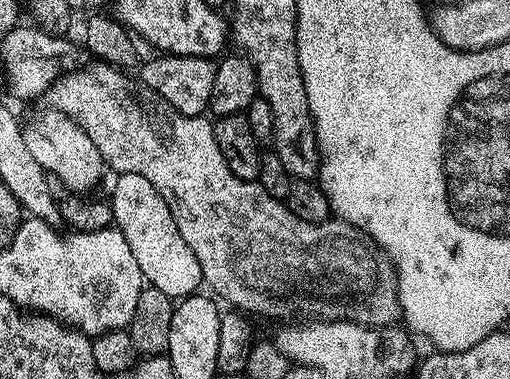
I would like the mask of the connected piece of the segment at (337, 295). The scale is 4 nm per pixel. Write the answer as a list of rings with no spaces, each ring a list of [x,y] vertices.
[[[98,60],[92,61],[90,64],[84,64],[69,71],[68,74],[62,74],[47,90],[45,95],[46,105],[50,109],[72,118],[83,129],[85,136],[89,136],[89,140],[93,140],[93,144],[97,144],[97,152],[101,152],[104,163],[110,169],[112,166],[116,175],[136,174],[137,176],[145,176],[145,180],[149,180],[149,184],[153,184],[153,188],[157,188],[157,192],[165,200],[165,204],[177,224],[177,232],[181,232],[181,240],[185,240],[185,244],[189,244],[189,248],[193,248],[193,256],[197,256],[197,264],[201,264],[204,283],[208,287],[211,285],[216,290],[214,293],[224,303],[227,301],[231,305],[228,307],[239,312],[246,312],[251,316],[260,314],[263,318],[295,320],[300,316],[314,316],[319,320],[342,320],[355,322],[359,326],[374,326],[376,328],[394,326],[400,321],[399,284],[395,277],[395,268],[391,264],[391,259],[367,235],[362,234],[359,229],[348,222],[338,220],[310,222],[309,220],[301,220],[301,216],[297,216],[292,212],[286,201],[269,196],[269,192],[265,192],[265,188],[260,186],[258,181],[246,182],[237,176],[233,176],[233,172],[229,172],[229,164],[225,164],[225,156],[221,156],[221,148],[217,148],[214,125],[210,121],[207,123],[206,117],[194,118],[177,112],[157,91],[150,90],[142,81],[136,80],[134,82],[131,79],[132,75],[120,70],[118,66],[111,66],[108,62]]]

